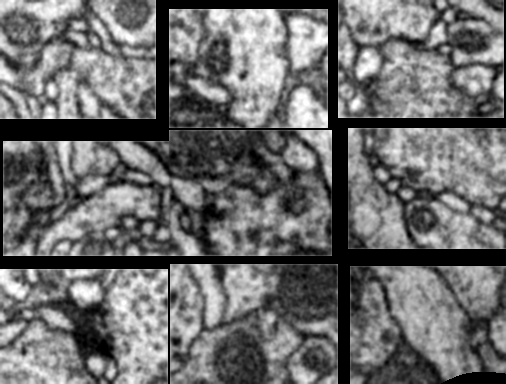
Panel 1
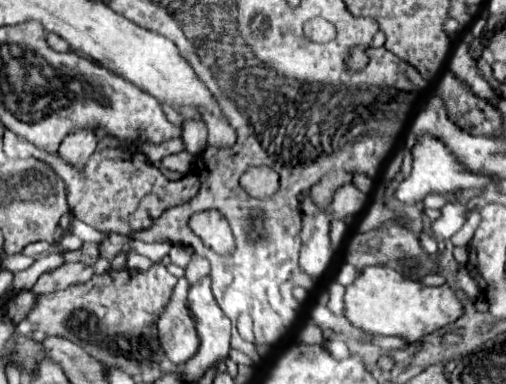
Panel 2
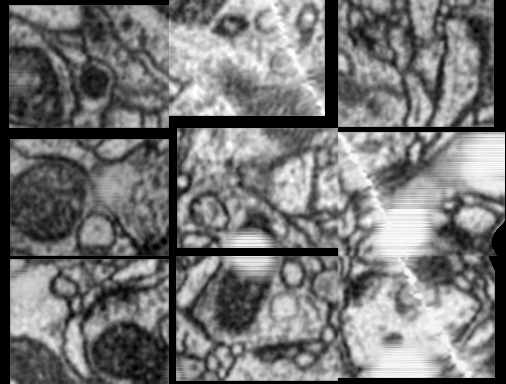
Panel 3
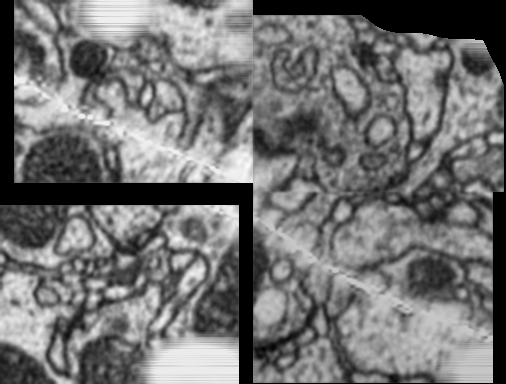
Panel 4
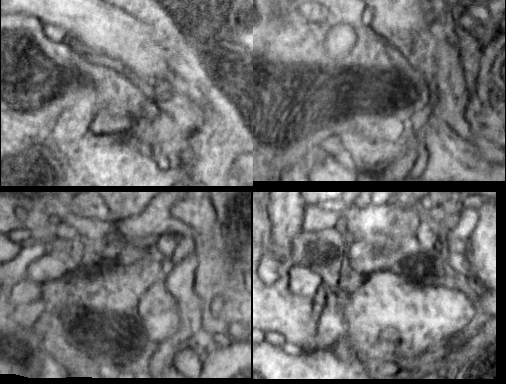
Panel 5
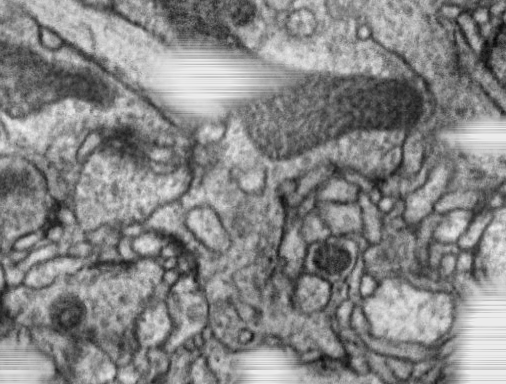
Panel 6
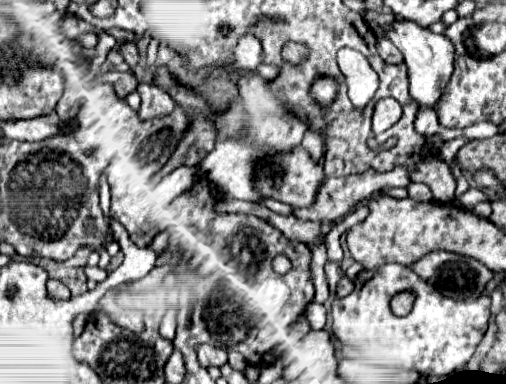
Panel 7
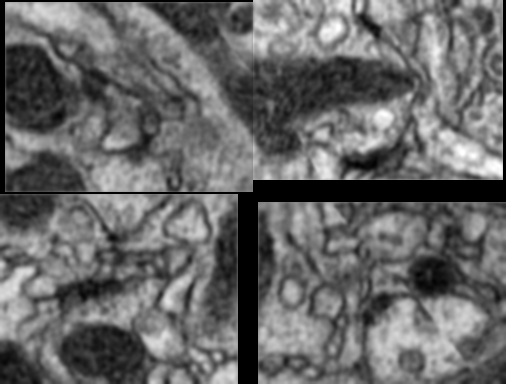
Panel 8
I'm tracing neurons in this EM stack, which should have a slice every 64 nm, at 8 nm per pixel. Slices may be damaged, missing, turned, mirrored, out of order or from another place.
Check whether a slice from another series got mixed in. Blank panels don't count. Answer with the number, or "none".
1

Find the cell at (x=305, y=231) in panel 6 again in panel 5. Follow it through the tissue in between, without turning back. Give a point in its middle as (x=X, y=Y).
(x=316, y=220)

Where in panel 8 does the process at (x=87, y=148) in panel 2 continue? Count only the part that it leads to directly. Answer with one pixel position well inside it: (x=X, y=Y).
(x=85, y=136)

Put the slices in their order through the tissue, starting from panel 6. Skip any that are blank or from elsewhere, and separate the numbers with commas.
6, 2, 5, 8, 3, 4, 7

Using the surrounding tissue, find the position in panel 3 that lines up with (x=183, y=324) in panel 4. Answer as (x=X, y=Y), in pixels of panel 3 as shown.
(x=199, y=312)

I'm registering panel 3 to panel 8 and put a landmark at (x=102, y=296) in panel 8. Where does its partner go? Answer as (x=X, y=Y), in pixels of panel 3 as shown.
(x=123, y=294)

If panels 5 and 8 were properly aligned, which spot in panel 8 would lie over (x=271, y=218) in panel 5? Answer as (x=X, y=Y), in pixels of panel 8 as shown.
(x=293, y=243)

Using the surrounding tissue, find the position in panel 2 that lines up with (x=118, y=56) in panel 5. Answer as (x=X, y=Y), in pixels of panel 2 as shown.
(x=127, y=68)

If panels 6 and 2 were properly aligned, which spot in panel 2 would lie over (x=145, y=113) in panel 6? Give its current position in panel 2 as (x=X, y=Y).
(x=156, y=120)

